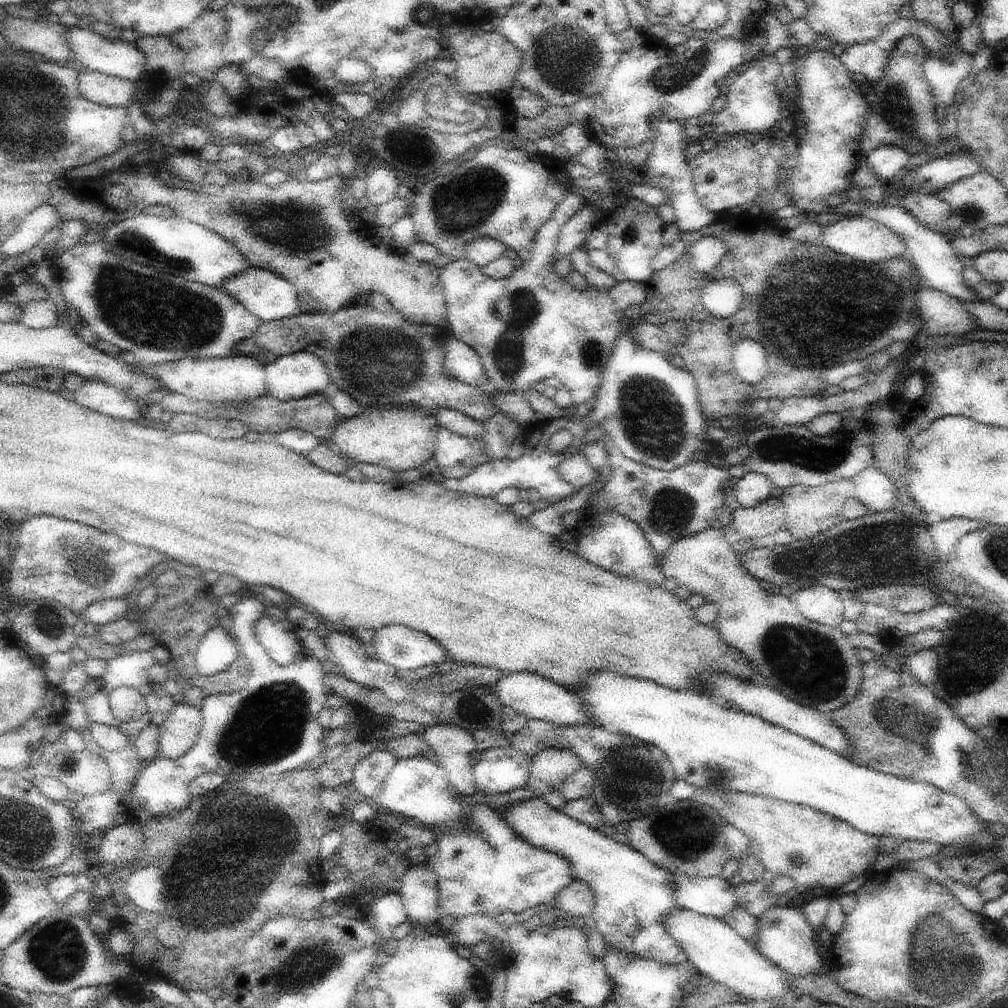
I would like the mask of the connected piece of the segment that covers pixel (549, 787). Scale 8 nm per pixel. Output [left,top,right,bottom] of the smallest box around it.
[524,749,582,797]

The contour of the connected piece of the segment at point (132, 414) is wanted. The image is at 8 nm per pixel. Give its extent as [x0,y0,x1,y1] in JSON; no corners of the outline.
[75,377,145,420]

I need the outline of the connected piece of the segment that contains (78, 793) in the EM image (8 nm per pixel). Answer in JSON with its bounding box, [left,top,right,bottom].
[50,748,111,799]

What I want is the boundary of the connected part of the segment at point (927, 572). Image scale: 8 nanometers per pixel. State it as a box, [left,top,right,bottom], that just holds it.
[732,504,993,598]

